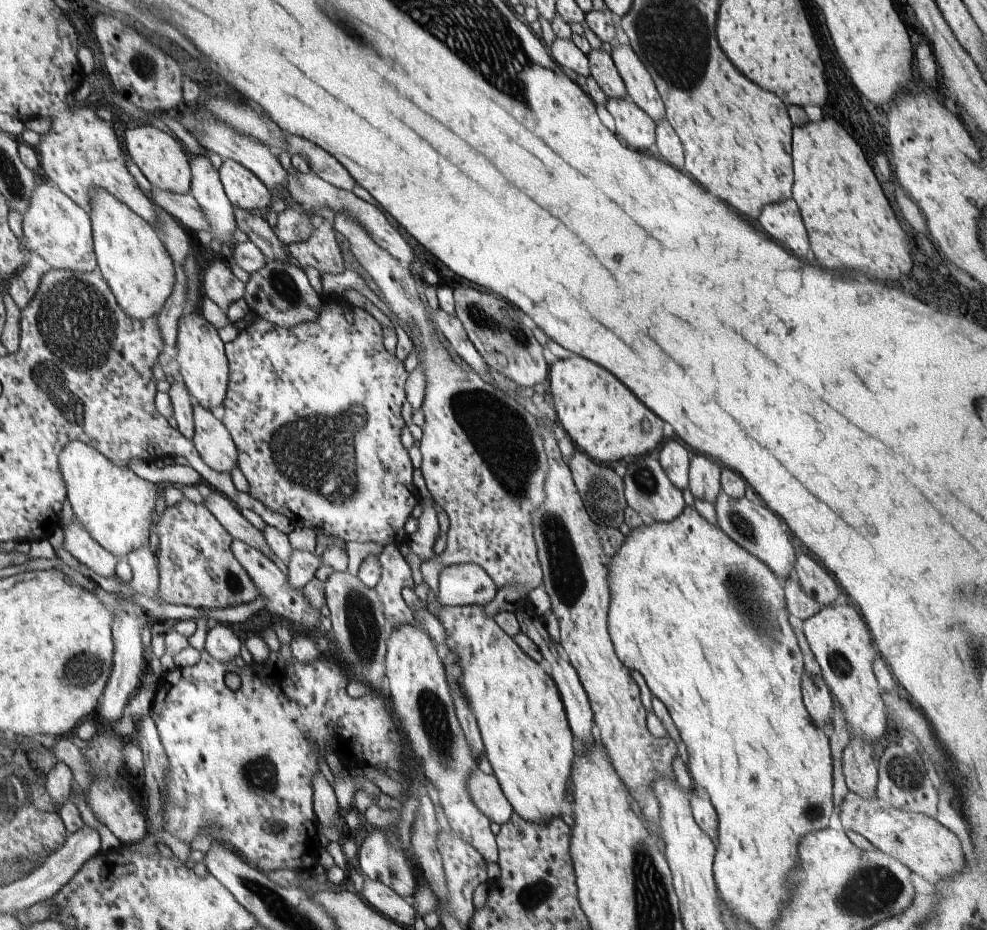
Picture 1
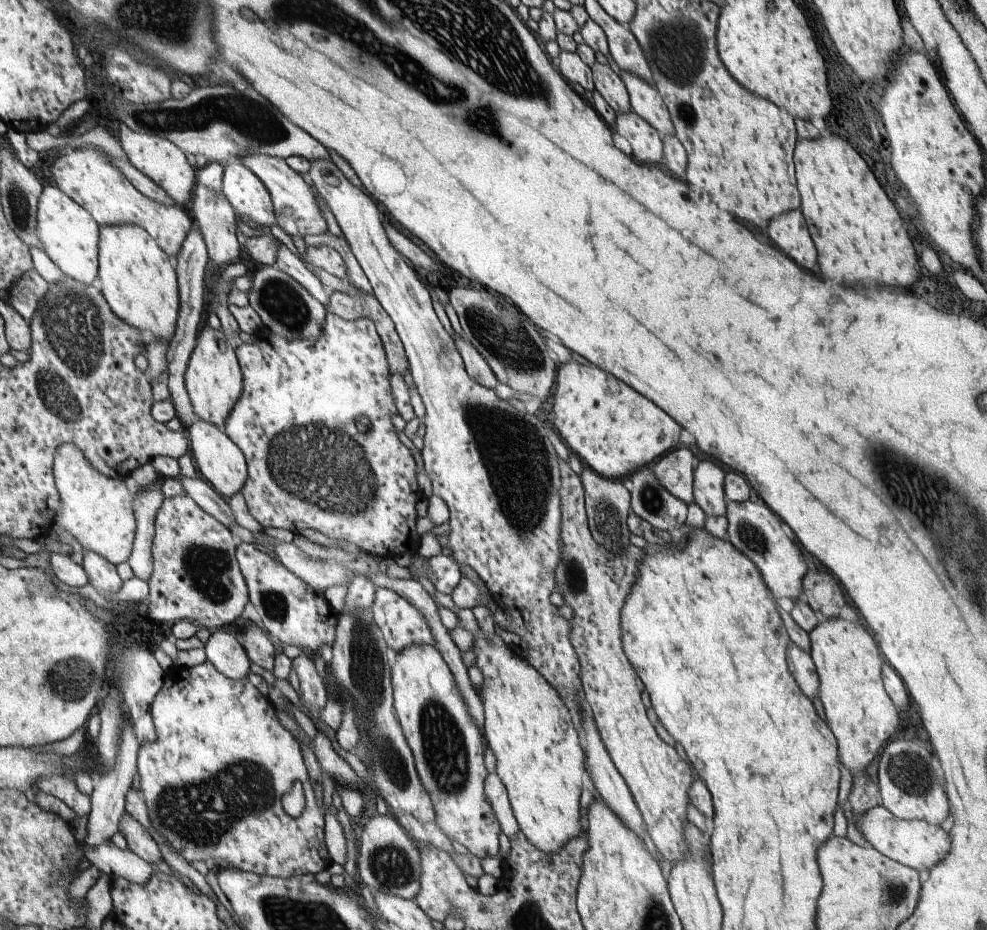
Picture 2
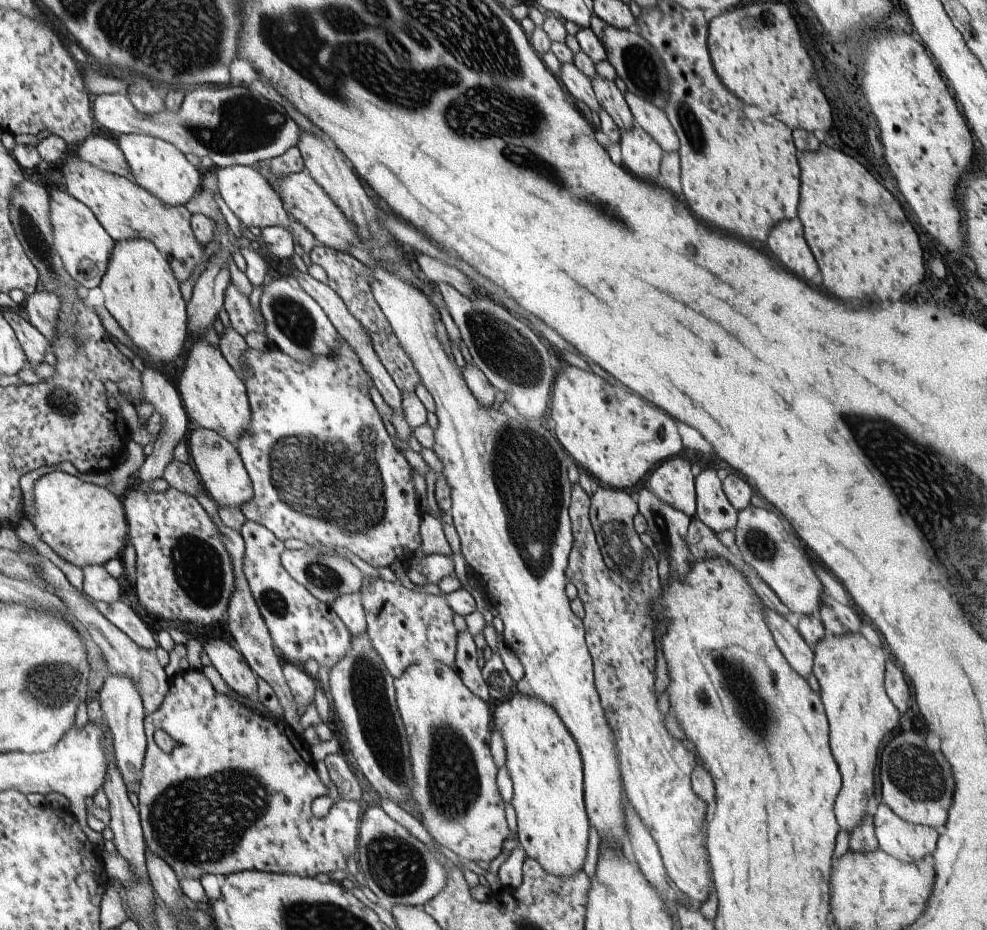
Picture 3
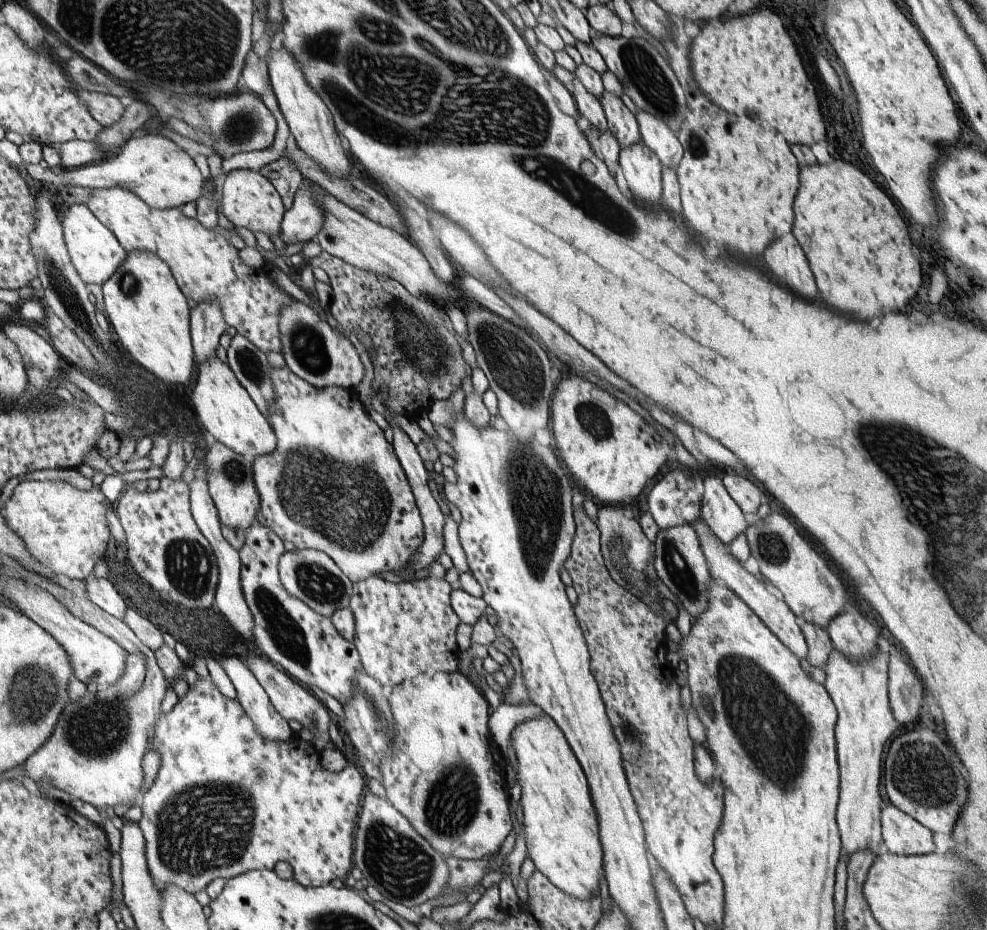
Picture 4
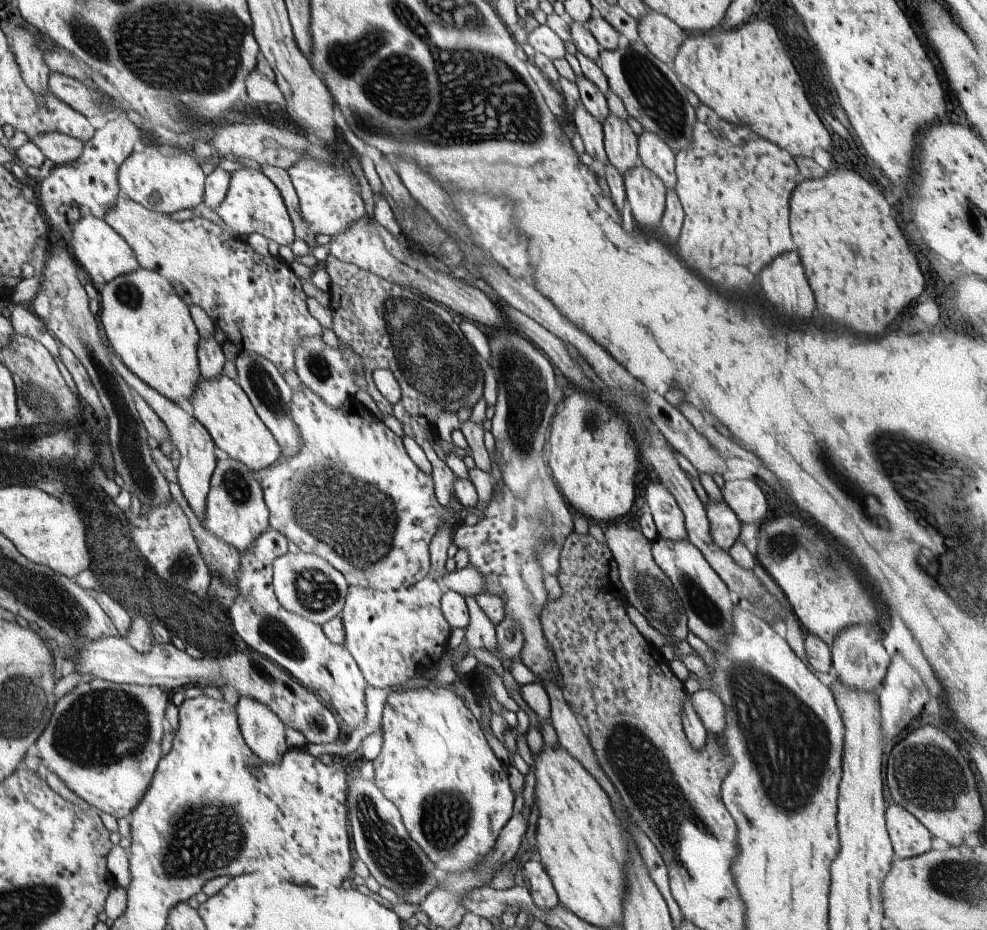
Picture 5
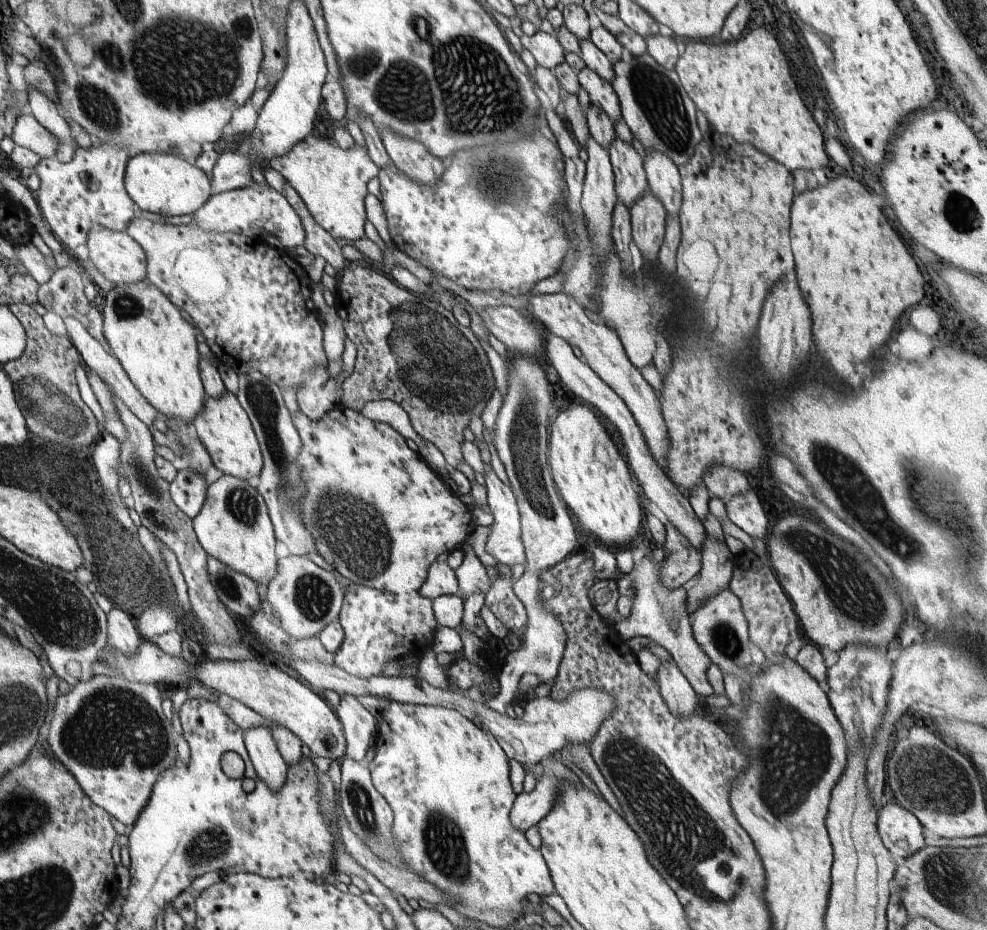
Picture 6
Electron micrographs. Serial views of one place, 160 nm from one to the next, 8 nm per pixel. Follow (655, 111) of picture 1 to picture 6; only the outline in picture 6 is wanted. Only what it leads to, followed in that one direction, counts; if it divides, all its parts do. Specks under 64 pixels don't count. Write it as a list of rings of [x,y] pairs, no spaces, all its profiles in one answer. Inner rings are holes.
[[[645,149],[643,158],[648,188],[661,198],[668,215],[678,215],[682,202],[682,183],[679,168],[674,161],[658,149]]]

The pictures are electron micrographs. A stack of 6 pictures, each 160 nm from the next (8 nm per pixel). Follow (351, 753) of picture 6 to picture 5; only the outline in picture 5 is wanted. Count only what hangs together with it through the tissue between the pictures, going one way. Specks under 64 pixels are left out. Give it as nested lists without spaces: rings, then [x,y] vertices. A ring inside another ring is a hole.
[[[268,528],[241,552],[237,580],[237,597],[229,608],[232,626],[242,640],[268,657],[308,690],[325,690],[332,699],[333,709],[352,728],[362,728],[366,717],[364,690],[366,679],[344,646],[332,642],[322,625],[286,610],[273,589],[273,562],[288,553],[287,538],[276,529]]]

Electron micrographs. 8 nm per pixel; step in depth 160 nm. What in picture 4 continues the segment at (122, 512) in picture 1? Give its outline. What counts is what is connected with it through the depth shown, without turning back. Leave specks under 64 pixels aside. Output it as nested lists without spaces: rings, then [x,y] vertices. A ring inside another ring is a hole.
[[[22,481],[6,504],[7,525],[26,543],[28,550],[48,571],[63,579],[65,582],[74,578],[85,580],[92,574],[96,562],[104,556],[110,530],[106,522],[106,512],[110,508],[110,501],[104,496],[100,487],[91,490],[80,490],[66,481]]]

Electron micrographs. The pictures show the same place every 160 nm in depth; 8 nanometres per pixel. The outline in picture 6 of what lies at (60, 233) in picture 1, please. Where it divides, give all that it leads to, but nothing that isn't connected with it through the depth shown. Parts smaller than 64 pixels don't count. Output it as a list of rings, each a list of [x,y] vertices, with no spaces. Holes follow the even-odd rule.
[[[96,225],[88,231],[85,244],[89,250],[88,265],[96,267],[96,270],[110,282],[121,285],[146,279],[148,268],[146,253],[137,239],[128,233]]]

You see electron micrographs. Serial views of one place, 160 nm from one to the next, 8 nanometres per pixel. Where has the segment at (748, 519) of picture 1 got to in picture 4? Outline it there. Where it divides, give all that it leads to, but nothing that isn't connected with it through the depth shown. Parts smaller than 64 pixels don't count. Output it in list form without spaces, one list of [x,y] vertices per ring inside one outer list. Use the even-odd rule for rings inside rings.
[[[774,512],[747,525],[744,532],[751,556],[759,564],[760,576],[770,581],[782,594],[788,608],[796,615],[816,626],[826,628],[827,624],[843,611],[848,603],[848,594],[836,572],[830,570],[828,562],[816,552],[814,543],[800,534],[795,522]]]

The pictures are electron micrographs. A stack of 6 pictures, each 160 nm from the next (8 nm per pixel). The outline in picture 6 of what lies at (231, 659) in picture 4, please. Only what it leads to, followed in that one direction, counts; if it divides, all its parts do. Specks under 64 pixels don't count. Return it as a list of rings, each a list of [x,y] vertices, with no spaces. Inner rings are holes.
[[[262,726],[247,728],[243,739],[257,776],[278,793],[285,785],[289,766],[276,746],[273,732]]]

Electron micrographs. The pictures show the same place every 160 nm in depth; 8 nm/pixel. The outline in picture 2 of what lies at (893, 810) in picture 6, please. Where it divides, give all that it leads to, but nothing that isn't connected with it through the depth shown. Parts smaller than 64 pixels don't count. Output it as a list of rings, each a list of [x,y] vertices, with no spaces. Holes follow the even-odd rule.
[[[884,805],[873,806],[857,818],[858,830],[880,853],[918,872],[936,866],[950,852],[950,836],[942,825],[931,825],[925,820],[901,819],[894,816]]]

